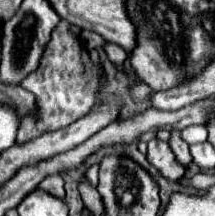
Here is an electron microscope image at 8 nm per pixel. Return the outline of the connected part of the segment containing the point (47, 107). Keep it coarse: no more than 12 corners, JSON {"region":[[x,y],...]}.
{"region":[[61,21],[39,69],[17,143],[85,117],[99,67]]}

